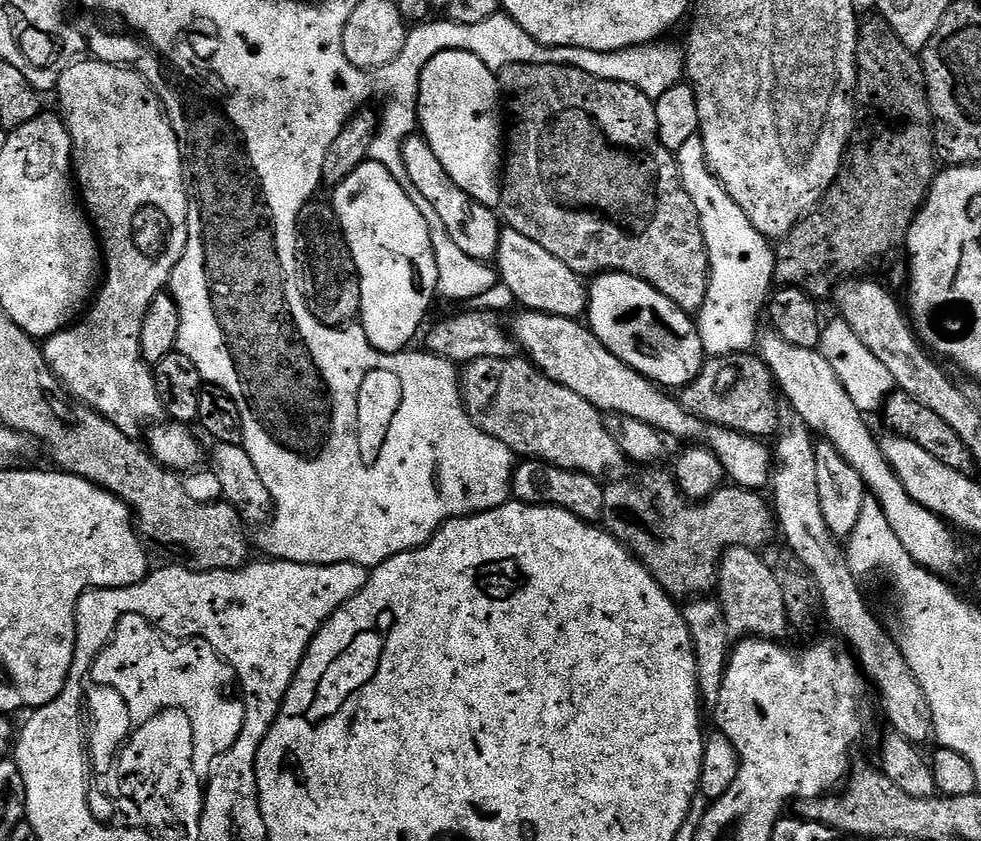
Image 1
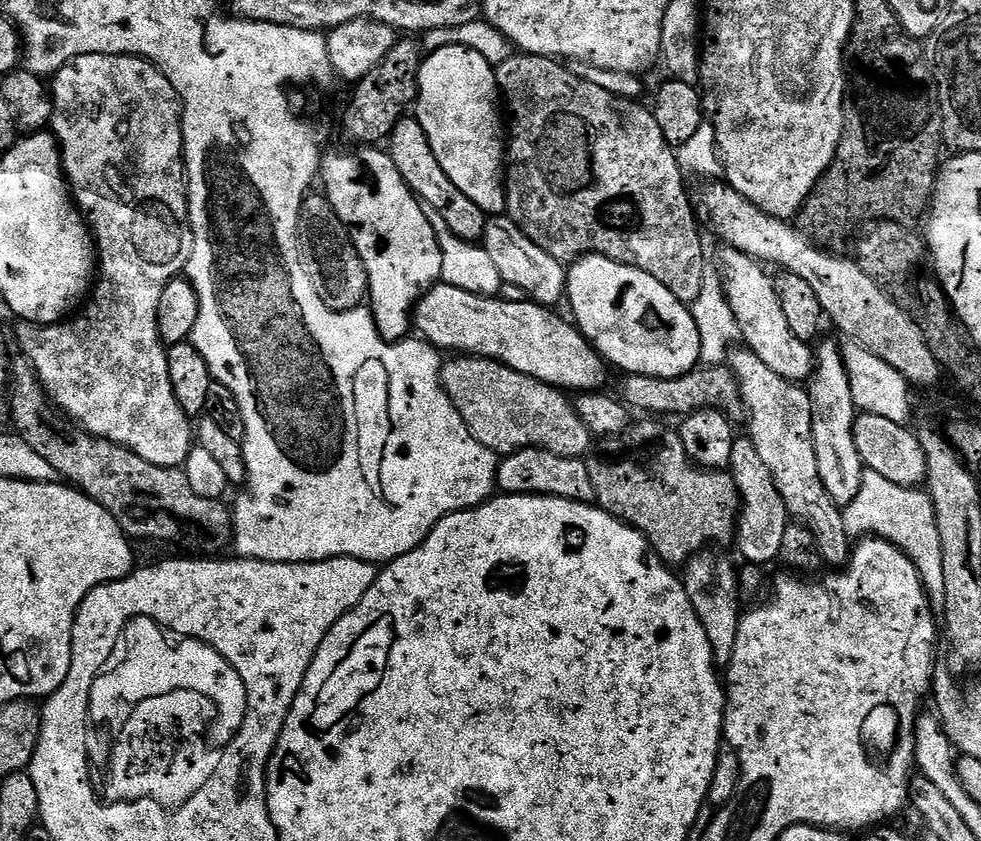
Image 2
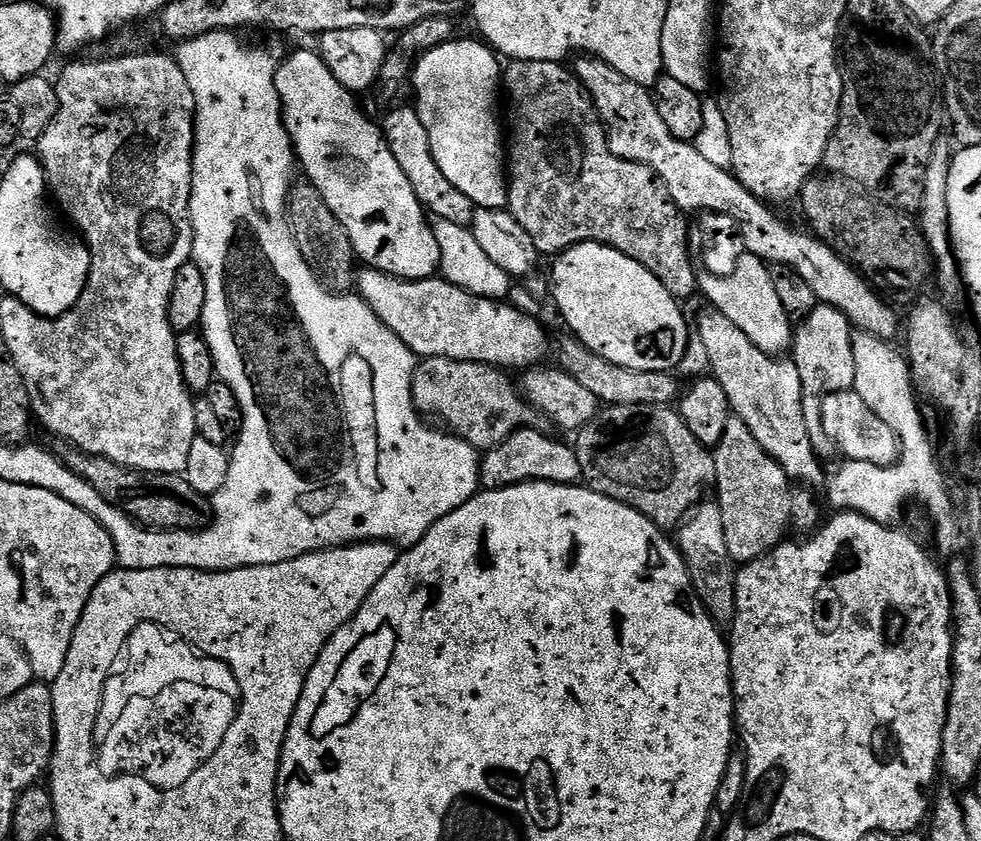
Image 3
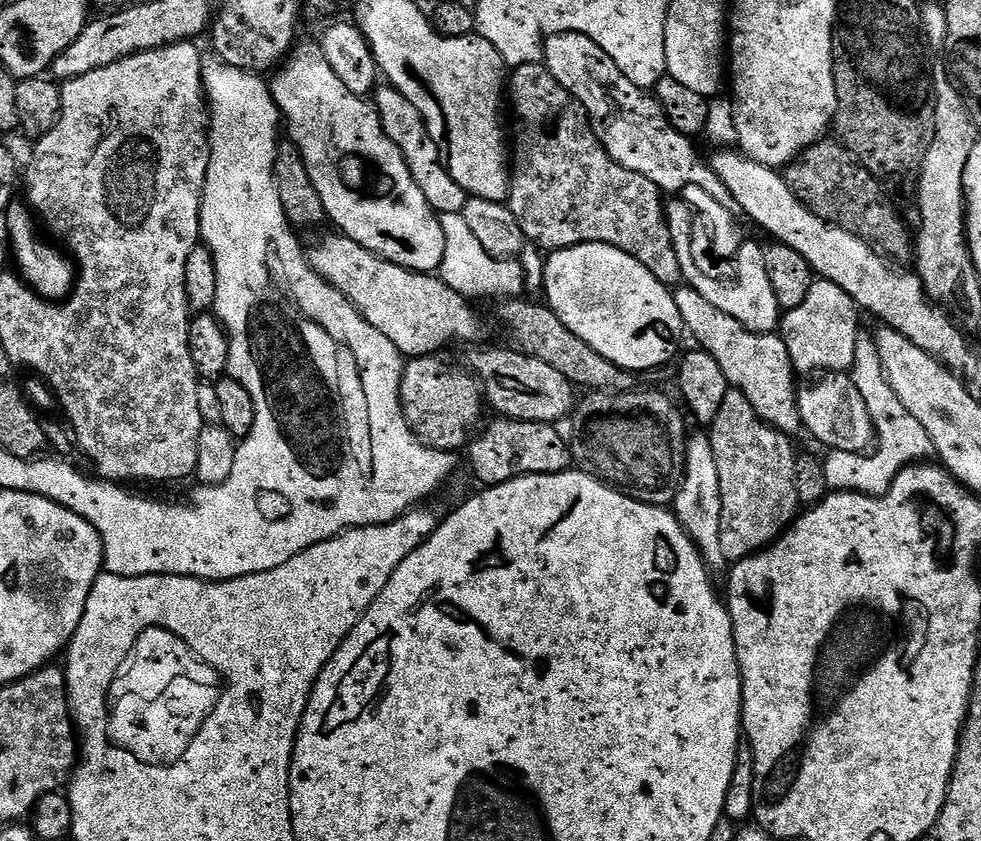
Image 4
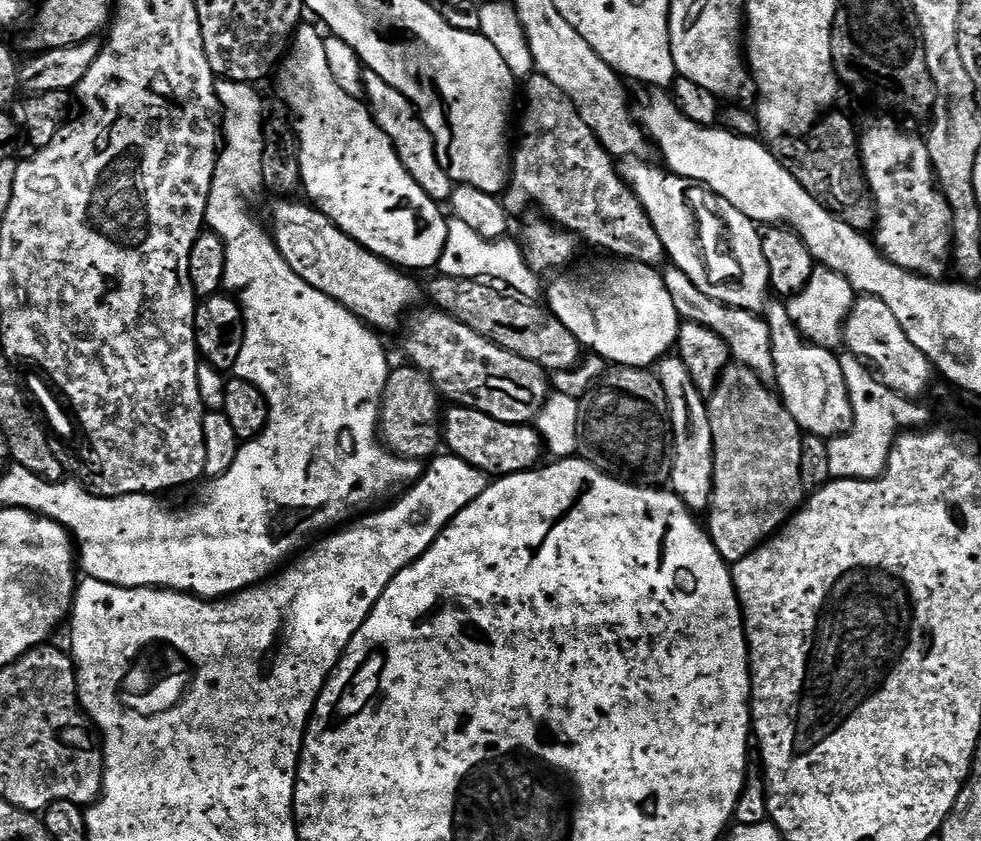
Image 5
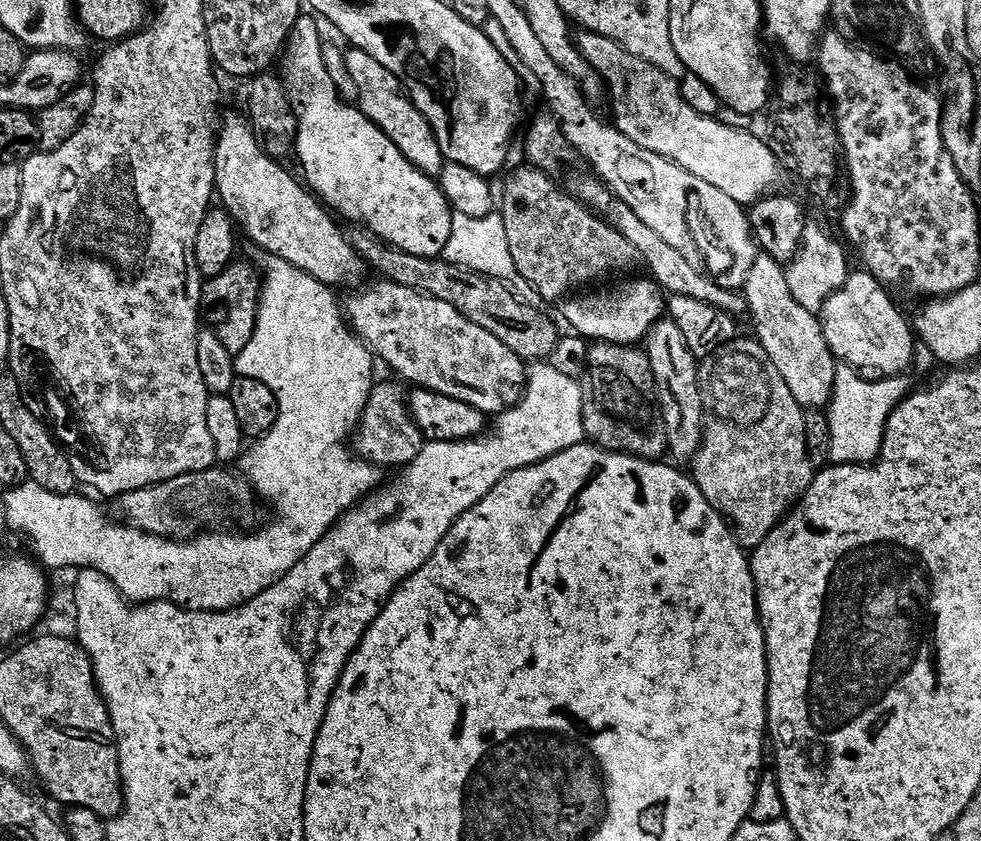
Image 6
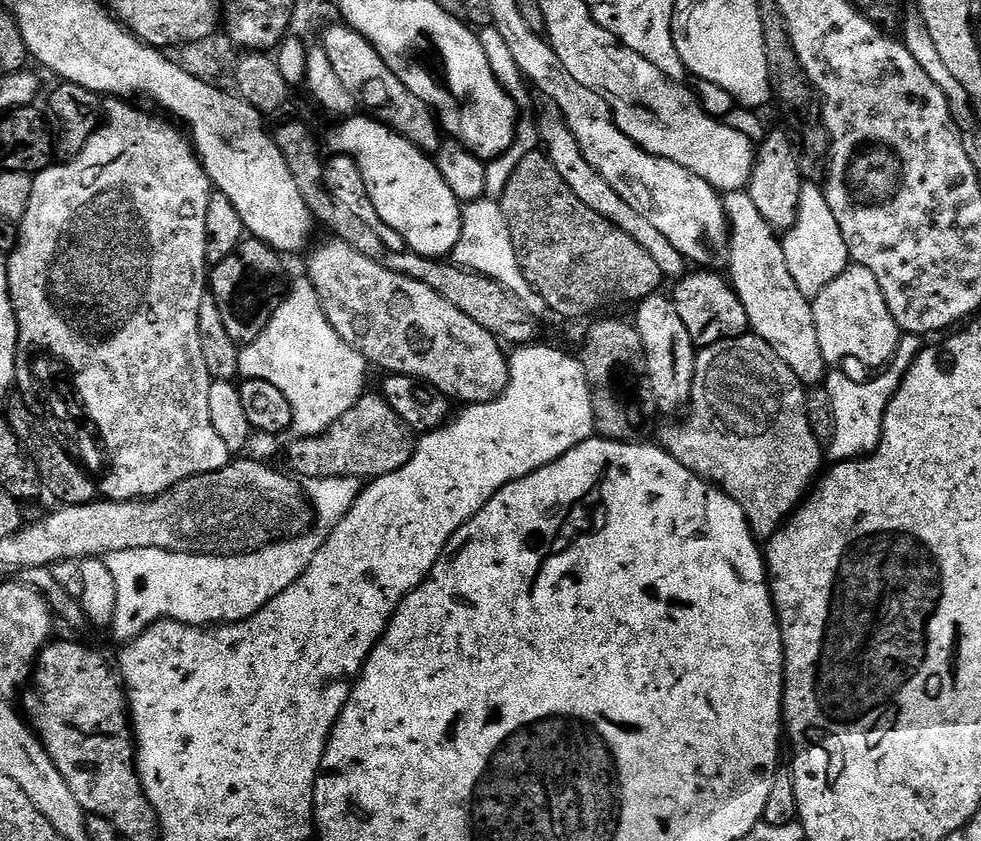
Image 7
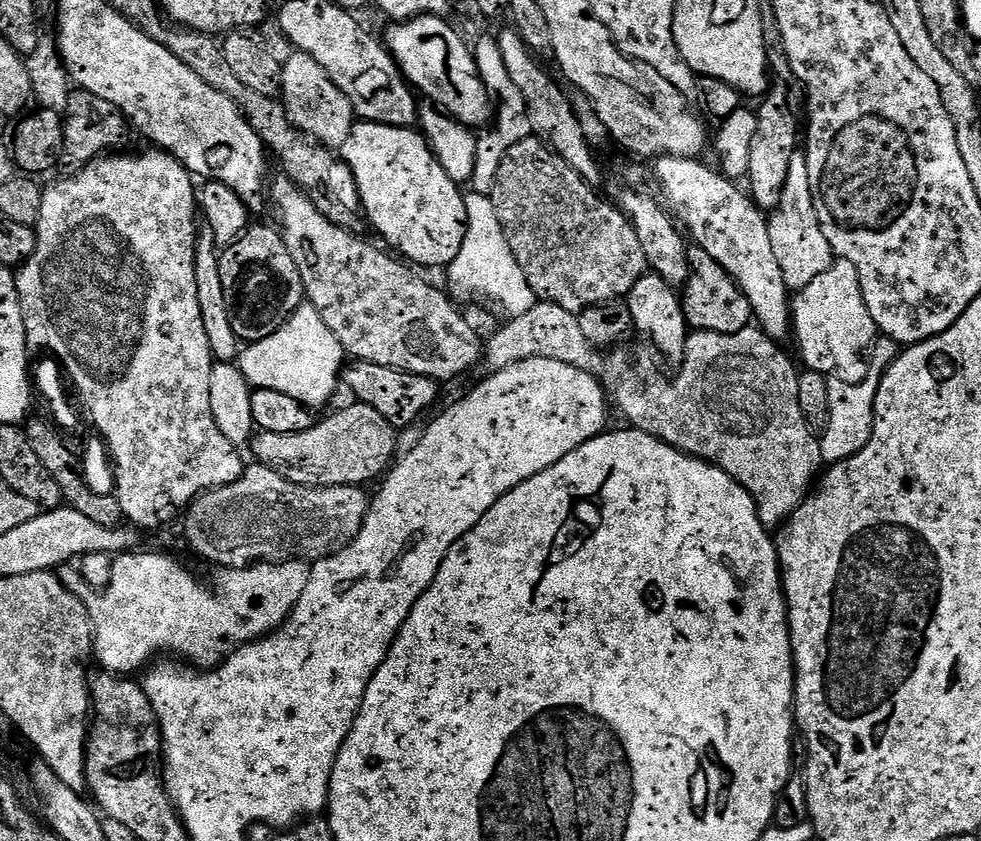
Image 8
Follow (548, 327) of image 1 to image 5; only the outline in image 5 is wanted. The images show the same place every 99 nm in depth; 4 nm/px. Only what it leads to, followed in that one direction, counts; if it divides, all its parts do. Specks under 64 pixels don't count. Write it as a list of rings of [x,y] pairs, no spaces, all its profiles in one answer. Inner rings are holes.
[[[280,198],[272,208],[272,224],[270,231],[276,241],[282,258],[314,290],[328,296],[332,304],[341,304],[345,313],[357,316],[365,324],[373,329],[390,328],[397,324],[398,316],[407,310],[419,296],[422,296],[422,288],[411,280],[411,275],[405,274],[397,265],[381,260],[372,252],[366,251],[354,238],[350,238],[340,227],[326,214],[322,214],[319,208],[311,203],[295,204],[292,198]]]

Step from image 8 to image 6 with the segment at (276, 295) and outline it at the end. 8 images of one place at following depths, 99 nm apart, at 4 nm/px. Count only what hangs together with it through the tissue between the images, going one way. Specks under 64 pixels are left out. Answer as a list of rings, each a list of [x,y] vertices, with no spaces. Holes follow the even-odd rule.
[[[233,262],[229,268],[222,270],[222,274],[205,279],[203,283],[204,289],[198,292],[198,307],[203,323],[235,358],[242,350],[246,350],[254,334],[256,311],[260,309],[261,277],[255,276],[246,265]]]

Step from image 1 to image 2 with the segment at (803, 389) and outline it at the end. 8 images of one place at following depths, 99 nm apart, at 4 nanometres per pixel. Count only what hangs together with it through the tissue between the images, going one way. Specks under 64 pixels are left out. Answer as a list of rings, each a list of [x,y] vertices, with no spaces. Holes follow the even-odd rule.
[[[725,247],[723,251],[720,256],[720,264],[724,267],[722,283],[724,292],[728,295],[730,310],[734,310],[743,343],[746,342],[747,349],[758,355],[774,374],[796,383],[807,381],[815,368],[814,352],[807,341],[791,333],[773,277],[764,273],[767,272],[765,265],[746,253],[729,247]]]

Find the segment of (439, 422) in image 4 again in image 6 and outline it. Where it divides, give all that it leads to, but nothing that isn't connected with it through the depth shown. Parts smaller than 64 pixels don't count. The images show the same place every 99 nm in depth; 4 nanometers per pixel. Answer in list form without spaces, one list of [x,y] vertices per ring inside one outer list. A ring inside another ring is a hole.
[[[377,383],[372,393],[368,395],[368,401],[360,413],[358,433],[360,437],[354,444],[354,452],[359,459],[364,460],[369,466],[376,464],[380,468],[399,469],[412,463],[412,459],[421,450],[421,434],[413,424],[408,414],[405,397],[392,384]]]

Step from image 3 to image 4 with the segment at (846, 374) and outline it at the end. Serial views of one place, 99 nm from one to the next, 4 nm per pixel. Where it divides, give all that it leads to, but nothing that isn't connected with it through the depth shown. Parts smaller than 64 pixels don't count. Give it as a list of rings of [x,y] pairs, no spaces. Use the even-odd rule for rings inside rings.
[[[813,279],[810,294],[806,294],[802,306],[787,309],[780,318],[778,335],[786,342],[792,367],[800,374],[848,372],[854,362],[858,334],[862,331],[860,316],[861,309],[856,307],[842,286],[829,280]]]

